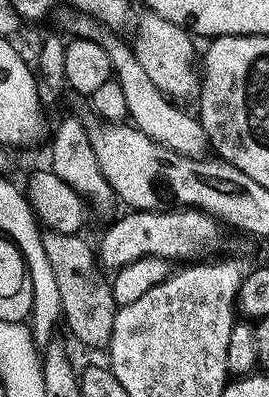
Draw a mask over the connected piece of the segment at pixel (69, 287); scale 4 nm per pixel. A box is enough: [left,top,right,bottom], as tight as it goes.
[42,231,120,349]

